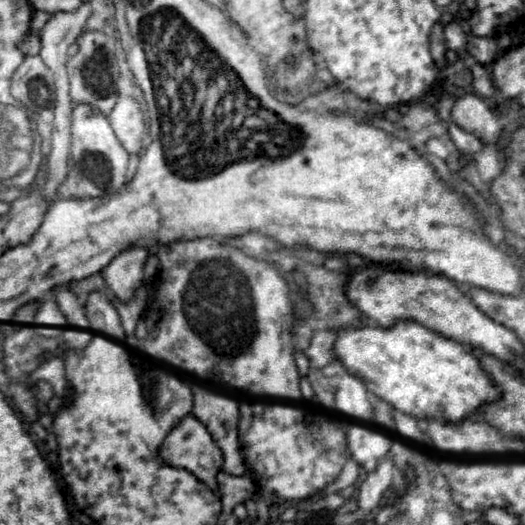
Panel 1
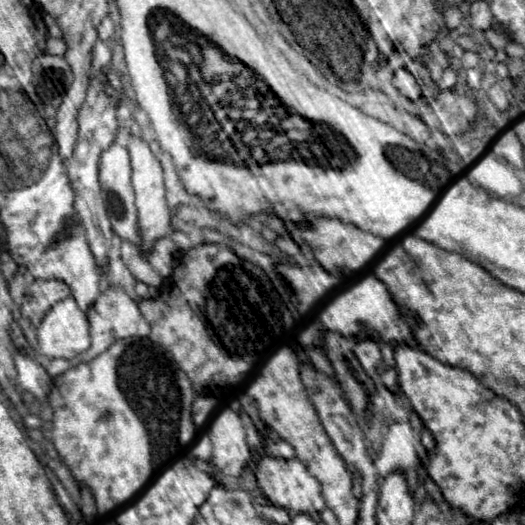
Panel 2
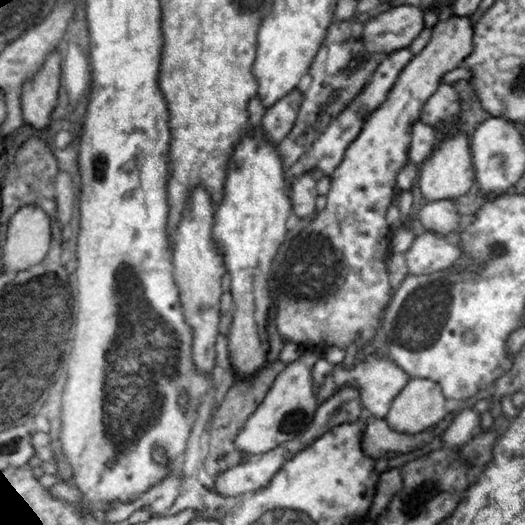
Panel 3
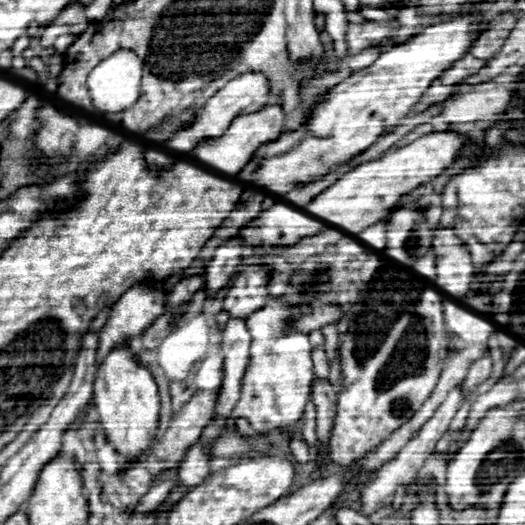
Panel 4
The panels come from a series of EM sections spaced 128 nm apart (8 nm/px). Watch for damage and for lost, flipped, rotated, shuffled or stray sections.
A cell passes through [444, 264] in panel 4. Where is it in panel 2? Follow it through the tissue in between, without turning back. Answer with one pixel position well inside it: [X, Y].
[44, 293]

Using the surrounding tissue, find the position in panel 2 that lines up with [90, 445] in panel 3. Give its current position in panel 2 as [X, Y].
[193, 28]

